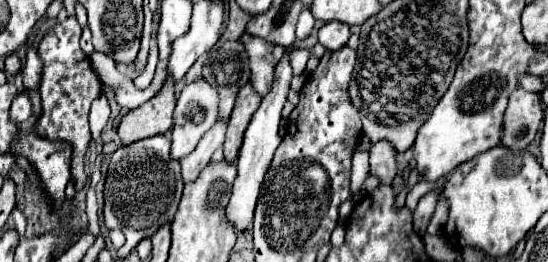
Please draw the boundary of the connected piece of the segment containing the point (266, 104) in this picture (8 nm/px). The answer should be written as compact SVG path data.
M287 51L283 61L279 61L279 65L275 69L275 81L273 81L271 93L267 93L261 99L261 105L259 105L257 113L253 115L253 121L249 123L245 137L243 137L243 147L241 147L239 157L237 157L237 179L233 183L231 199L229 199L229 205L225 209L227 221L233 225L233 229L237 231L239 237L243 237L253 227L253 209L255 209L255 203L257 203L257 195L259 195L263 177L267 173L267 167L273 159L273 153L275 153L275 149L279 147L279 141L281 141L279 121L281 121L281 109L287 101L291 77L293 77L293 71L291 71L291 65L289 65L289 51Z

